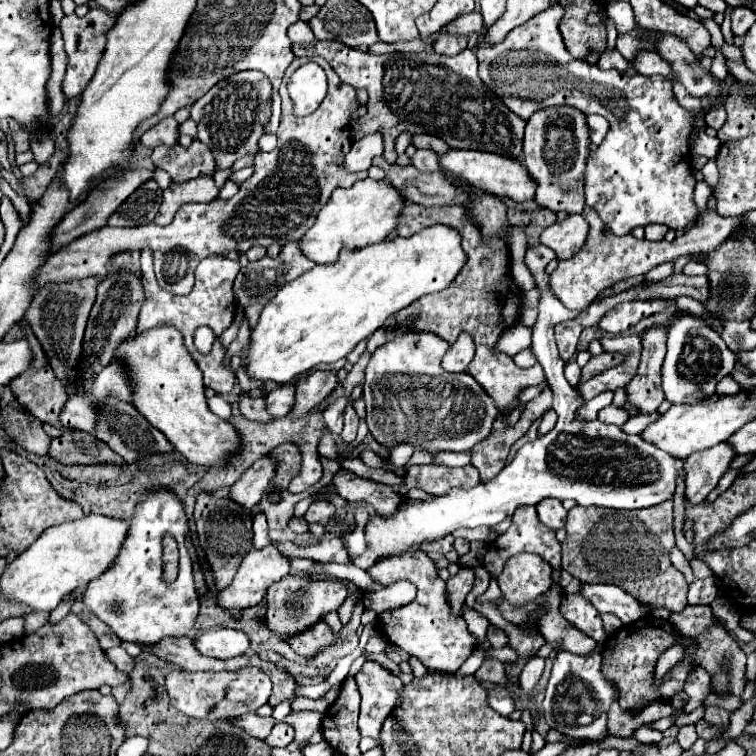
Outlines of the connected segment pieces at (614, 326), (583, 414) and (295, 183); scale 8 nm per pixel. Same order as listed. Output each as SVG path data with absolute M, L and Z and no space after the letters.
M628 301L628 303L620 303L600 319L598 329L606 331L610 335L620 335L626 329L634 327L640 319L662 311L664 307L666 307L666 301Z
M604 391L600 393L600 395L596 395L596 397L590 399L586 405L582 405L582 407L576 411L574 419L576 419L576 421L594 421L594 419L598 417L598 411L600 411L600 409L612 405L613 397L614 392L612 391Z
M304 57L294 59L288 67L280 87L282 95L282 119L276 131L278 145L270 153L254 157L254 175L246 179L238 193L230 199L214 199L212 203L188 203L174 221L166 227L156 223L140 227L100 227L88 235L78 237L70 245L52 253L46 263L36 271L32 285L40 293L48 283L70 283L84 277L106 277L110 261L122 251L150 249L156 263L156 277L164 291L186 295L194 283L196 265L210 257L222 255L232 261L240 261L240 255L254 245L286 245L298 241L314 225L320 209L328 203L336 187L350 187L366 173L350 173L344 167L344 155L352 147L350 115L358 111L356 89L340 81L336 71L326 59L312 57L314 63L324 67L328 75L328 97L320 107L306 117L294 115L294 103L290 99L287 83L290 75L304 65Z

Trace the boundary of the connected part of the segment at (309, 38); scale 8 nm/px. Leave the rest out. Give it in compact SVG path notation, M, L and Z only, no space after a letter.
M298 21L288 29L288 37L292 43L312 43L314 41L314 33L308 27L306 21Z

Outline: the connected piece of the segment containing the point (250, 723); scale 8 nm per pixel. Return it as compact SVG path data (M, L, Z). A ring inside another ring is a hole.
M248 713L248 715L242 715L242 717L228 719L228 723L236 725L238 729L246 731L248 735L254 735L256 739L266 739L270 729L274 727L272 717L258 717L256 713Z

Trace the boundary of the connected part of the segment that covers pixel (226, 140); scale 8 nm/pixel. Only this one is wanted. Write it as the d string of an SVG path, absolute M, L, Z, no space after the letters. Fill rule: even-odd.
M242 71L222 79L202 99L190 107L190 117L198 125L198 141L208 145L216 159L216 169L230 169L230 165L244 157L260 153L258 139L272 115L272 85L260 71Z

